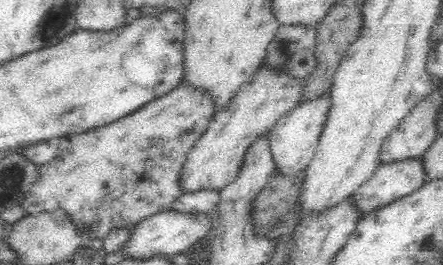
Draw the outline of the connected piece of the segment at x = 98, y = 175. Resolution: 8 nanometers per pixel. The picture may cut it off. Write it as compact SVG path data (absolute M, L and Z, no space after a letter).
M182 82L179 87L170 91L161 98L154 99L150 103L147 103L144 107L134 111L126 117L117 119L116 121L106 123L106 125L92 127L88 131L82 131L82 133L68 133L68 135L62 136L58 140L59 152L58 155L52 160L52 163L37 166L36 179L34 185L30 190L28 196L22 200L25 207L25 213L36 213L36 211L52 211L52 209L64 209L67 211L72 220L78 224L79 228L88 233L89 239L103 239L104 235L108 233L108 229L112 226L118 226L119 224L126 224L127 222L134 222L138 224L144 219L150 217L158 211L168 210L173 207L174 201L180 197L183 192L181 182L181 171L185 166L188 159L189 151L193 148L193 145L197 142L197 139L208 129L212 118L217 114L217 99L213 94L213 91L206 90L200 87L194 87L194 84L190 82Z

